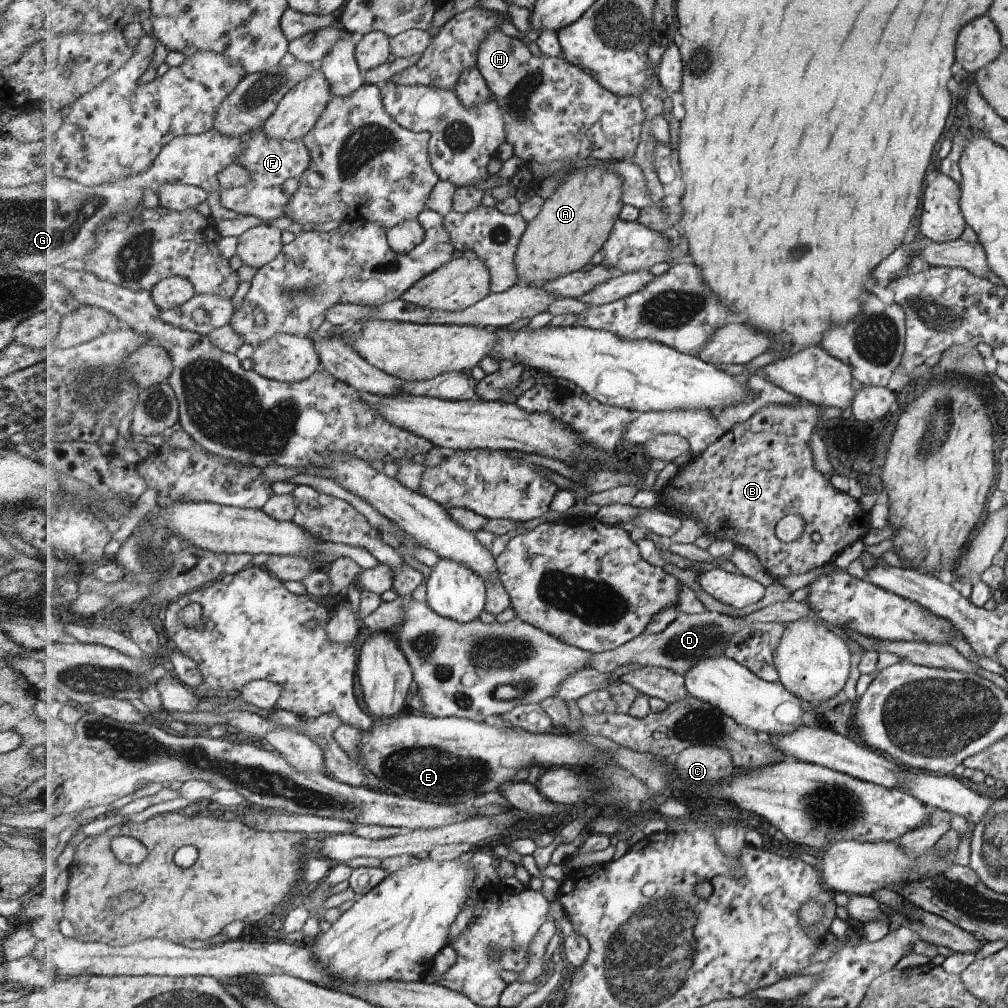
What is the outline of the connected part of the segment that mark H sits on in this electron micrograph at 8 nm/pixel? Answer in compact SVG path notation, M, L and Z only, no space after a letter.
M499 29L493 30L483 40L477 60L477 67L487 80L492 96L503 110L507 142L513 146L513 153L525 166L563 162L565 166L575 168L587 158L630 161L641 144L641 124L645 120L641 100L635 96L617 96L599 84L590 71L571 64L565 58L549 58L543 54L535 56L523 43L521 37L507 36Z

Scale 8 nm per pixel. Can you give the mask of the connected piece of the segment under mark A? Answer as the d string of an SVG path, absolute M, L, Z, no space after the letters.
M607 165L577 170L565 176L559 190L544 201L520 240L515 256L519 284L542 287L585 268L595 252L602 250L620 219L624 207L621 186L623 178Z

